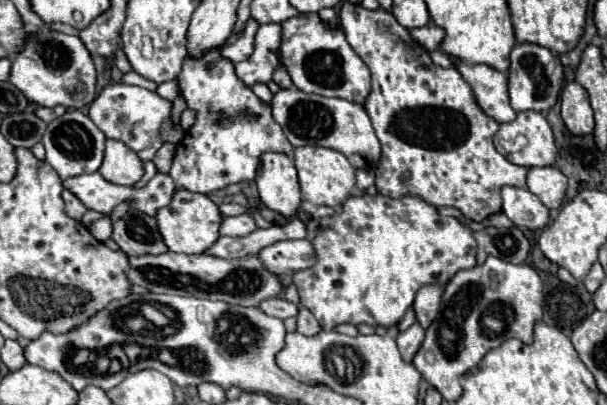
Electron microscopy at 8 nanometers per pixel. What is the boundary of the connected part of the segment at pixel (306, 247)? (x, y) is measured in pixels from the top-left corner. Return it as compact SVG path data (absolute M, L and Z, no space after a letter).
M307 239L277 241L261 249L259 259L273 275L293 275L315 263L315 251Z

